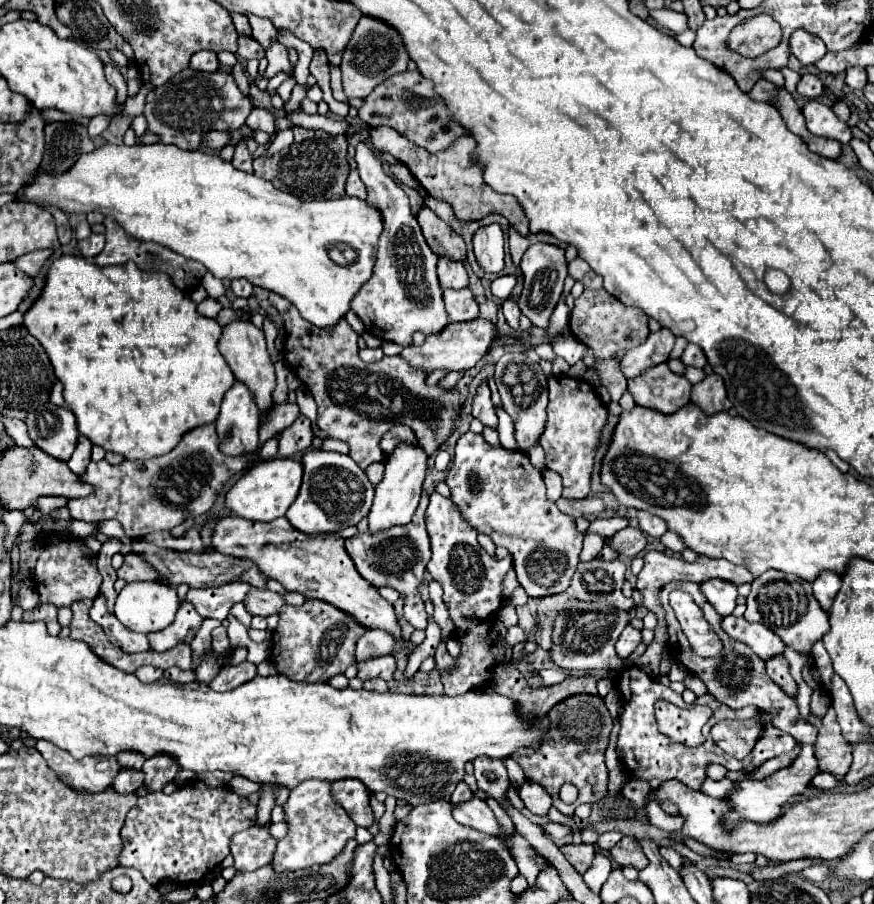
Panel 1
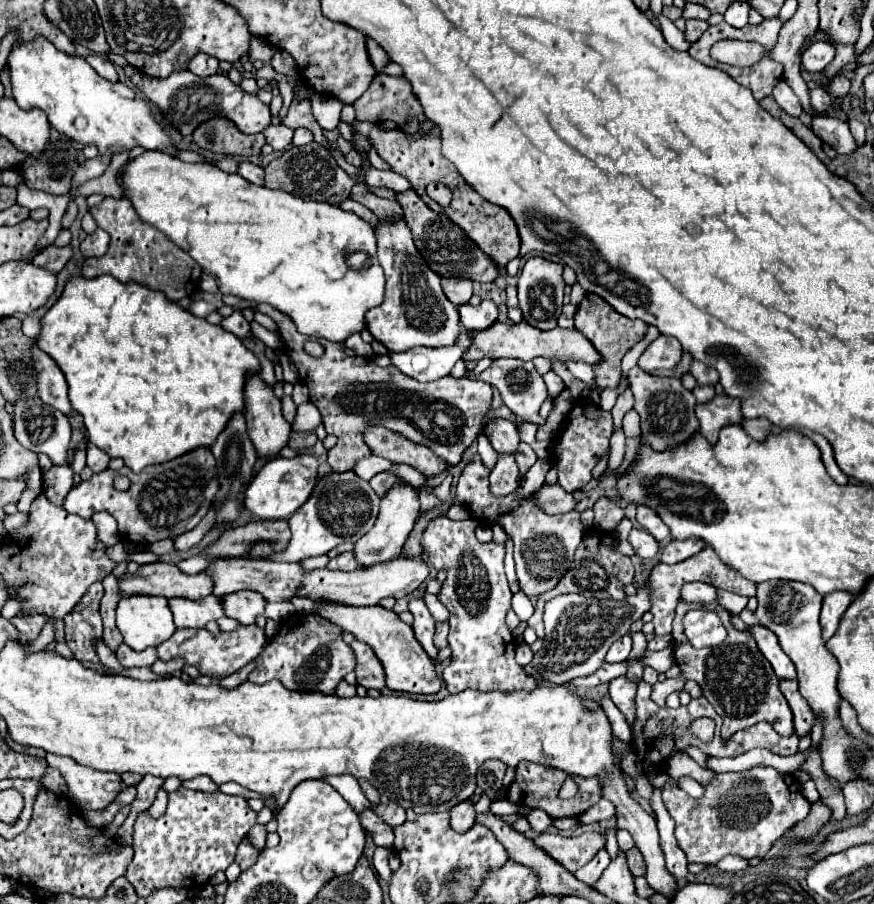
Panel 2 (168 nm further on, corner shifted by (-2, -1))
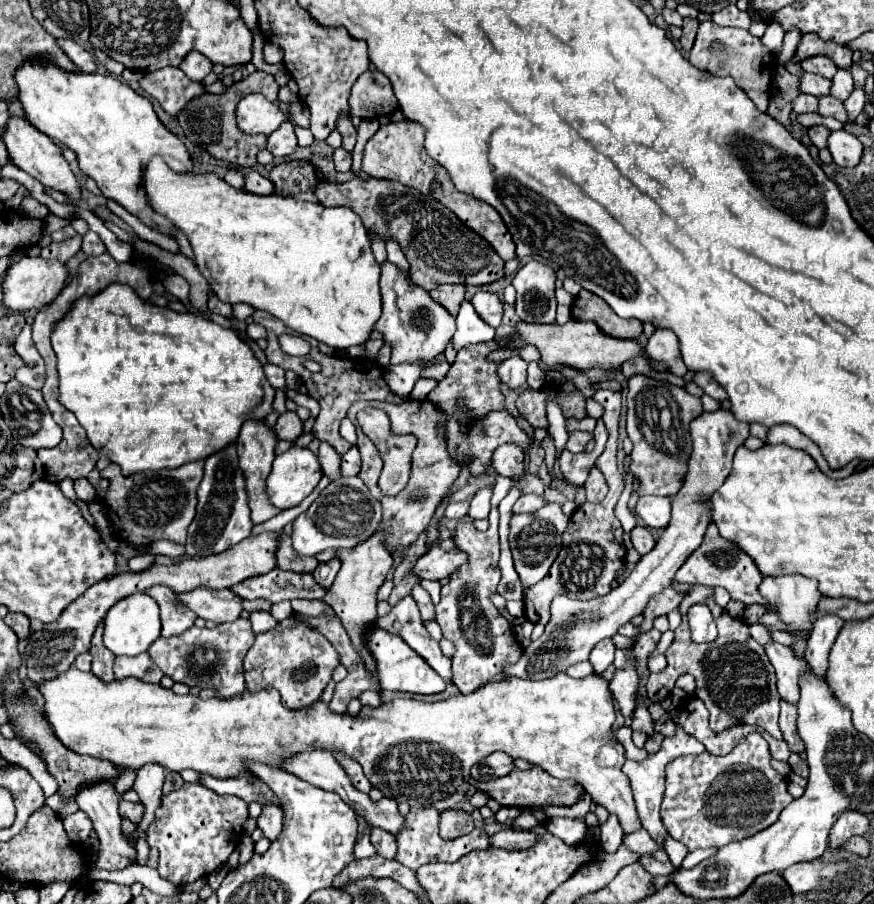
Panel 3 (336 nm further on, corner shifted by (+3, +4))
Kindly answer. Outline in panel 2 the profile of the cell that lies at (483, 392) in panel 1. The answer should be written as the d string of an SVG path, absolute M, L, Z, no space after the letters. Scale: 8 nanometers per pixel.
M491 419L487 423L487 437L499 455L513 455L521 443L517 425L507 419Z

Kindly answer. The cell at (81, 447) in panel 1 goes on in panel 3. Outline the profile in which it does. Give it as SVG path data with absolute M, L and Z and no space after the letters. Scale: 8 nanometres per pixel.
M78 478L78 480L74 482L74 490L76 490L78 498L82 498L84 502L92 502L92 500L94 500L94 496L96 496L94 486L92 486L86 478Z

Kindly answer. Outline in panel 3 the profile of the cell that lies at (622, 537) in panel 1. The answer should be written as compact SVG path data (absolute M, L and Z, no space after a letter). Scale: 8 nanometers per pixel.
M640 524L630 532L630 536L632 536L632 544L634 544L634 548L638 550L640 556L644 556L646 552L650 552L652 546L656 544L654 536L650 534L650 530L646 526L640 526Z

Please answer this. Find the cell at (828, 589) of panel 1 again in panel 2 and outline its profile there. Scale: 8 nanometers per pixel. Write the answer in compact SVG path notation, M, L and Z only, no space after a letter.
M835 591L835 593L823 597L823 611L821 611L823 641L829 641L835 635L839 621L843 617L843 613L847 611L847 607L851 605L851 601L853 601L853 595L845 593L845 591Z

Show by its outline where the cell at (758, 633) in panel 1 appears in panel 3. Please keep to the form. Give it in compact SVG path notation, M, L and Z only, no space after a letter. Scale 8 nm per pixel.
M770 642L764 646L774 670L776 670L776 678L778 678L778 692L784 700L788 700L790 704L798 702L800 696L800 688L798 688L798 676L802 674L802 670L806 668L806 664L802 660L798 660L794 656L794 652L778 642Z

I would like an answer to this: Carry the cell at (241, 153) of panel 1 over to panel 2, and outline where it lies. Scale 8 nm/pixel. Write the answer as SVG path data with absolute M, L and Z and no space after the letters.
M247 161L239 165L239 175L253 185L263 185L263 179L265 179L263 177L263 167L259 167L255 163L247 163Z

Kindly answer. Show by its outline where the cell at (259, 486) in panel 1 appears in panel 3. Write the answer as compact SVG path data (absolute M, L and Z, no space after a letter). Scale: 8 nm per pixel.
M292 446L272 462L272 472L266 478L266 496L280 510L294 508L316 488L320 478L318 458L308 448Z

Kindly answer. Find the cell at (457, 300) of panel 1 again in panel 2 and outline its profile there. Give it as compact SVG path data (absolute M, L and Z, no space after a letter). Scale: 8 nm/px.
M489 299L481 301L479 307L461 305L459 315L461 315L463 327L473 329L473 331L483 331L483 329L489 329L497 321L497 305Z

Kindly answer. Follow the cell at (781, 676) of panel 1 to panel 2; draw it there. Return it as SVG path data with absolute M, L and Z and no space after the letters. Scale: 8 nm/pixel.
M781 681L781 691L791 707L793 713L793 725L795 725L795 735L797 737L807 737L811 733L811 727L815 723L815 717L811 715L811 709L807 705L807 701L803 701L799 689L797 689L797 681Z

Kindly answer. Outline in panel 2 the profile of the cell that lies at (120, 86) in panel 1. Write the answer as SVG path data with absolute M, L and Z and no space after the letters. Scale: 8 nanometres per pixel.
M85 55L83 57L101 77L105 77L107 81L119 81L119 77L117 77L117 71L115 71L115 65L111 63L111 61L107 61L105 57L101 57L101 55Z

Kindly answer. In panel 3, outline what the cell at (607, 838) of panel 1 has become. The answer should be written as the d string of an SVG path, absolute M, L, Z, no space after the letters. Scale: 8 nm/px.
M646 830L626 834L622 842L626 848L630 848L632 852L638 852L638 854L650 854L650 852L658 850L658 848L654 848L654 840L650 838L650 834Z

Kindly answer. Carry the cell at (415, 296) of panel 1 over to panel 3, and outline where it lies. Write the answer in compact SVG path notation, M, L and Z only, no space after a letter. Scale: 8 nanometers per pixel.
M388 260L380 264L380 270L382 270L380 290L382 290L384 310L378 322L374 324L374 330L382 332L384 342L392 346L390 364L402 364L402 362L414 362L414 360L428 362L438 354L442 354L456 328L454 316L442 304L438 304L424 288L416 286L410 280L410 274L406 270L398 268Z

